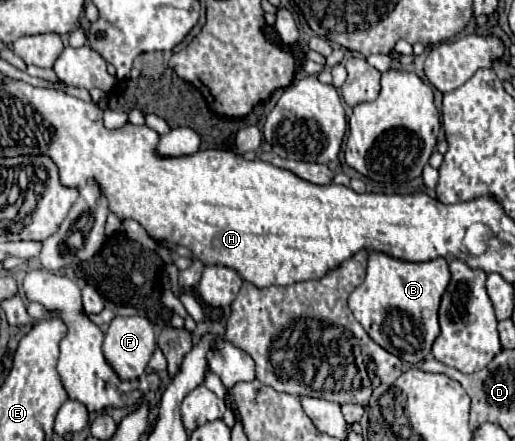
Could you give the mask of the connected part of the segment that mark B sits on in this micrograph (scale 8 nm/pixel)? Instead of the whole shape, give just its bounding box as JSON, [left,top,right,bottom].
[348,251,450,365]

